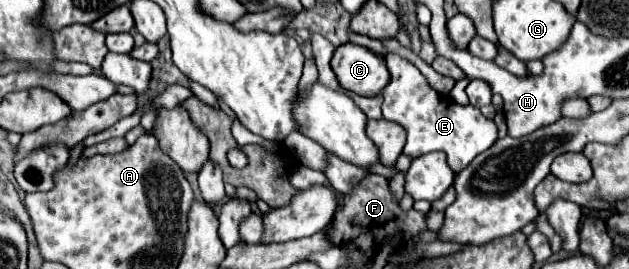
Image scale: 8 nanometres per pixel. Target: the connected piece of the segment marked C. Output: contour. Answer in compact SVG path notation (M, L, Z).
M344 43L332 55L332 71L338 83L356 95L378 95L390 81L384 57L366 47Z

